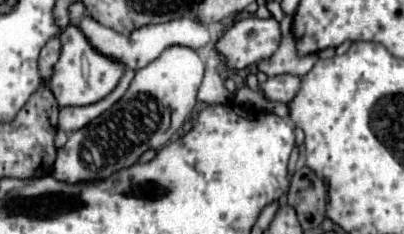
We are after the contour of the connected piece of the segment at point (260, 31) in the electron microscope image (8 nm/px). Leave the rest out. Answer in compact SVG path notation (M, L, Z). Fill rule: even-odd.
M246 17L228 27L214 47L228 59L228 69L246 69L270 57L278 49L280 39L280 23L274 17Z

